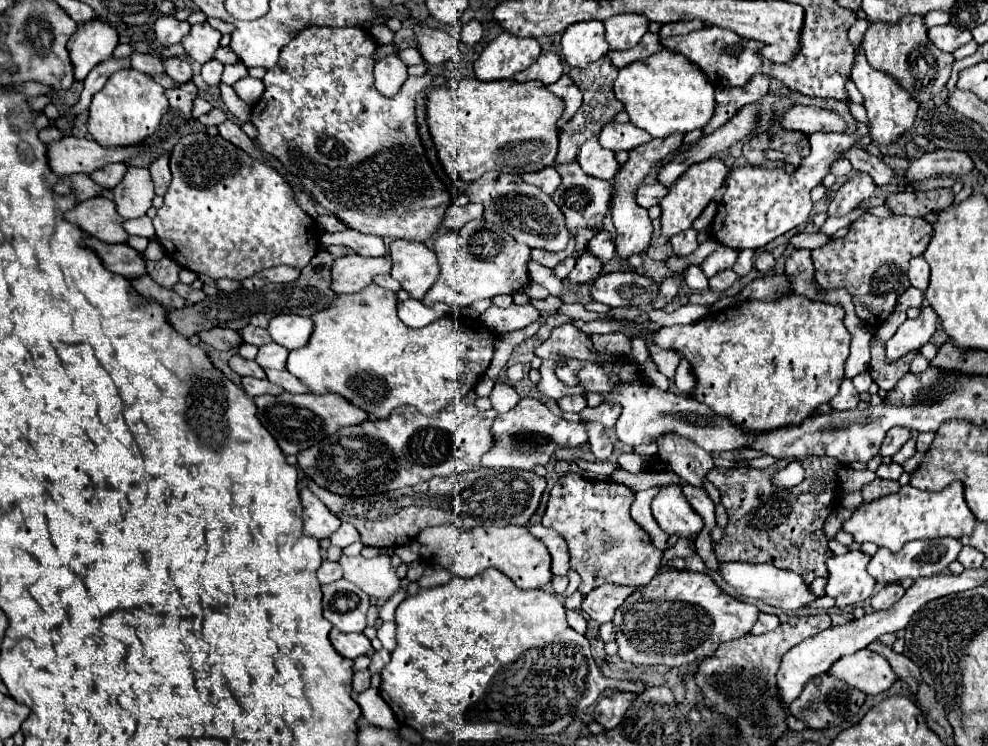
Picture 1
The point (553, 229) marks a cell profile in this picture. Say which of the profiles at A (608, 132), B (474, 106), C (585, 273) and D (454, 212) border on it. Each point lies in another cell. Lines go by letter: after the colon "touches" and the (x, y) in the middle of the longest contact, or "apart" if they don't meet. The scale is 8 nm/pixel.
A: apart
B: touches (498, 171)
C: apart
D: touches (482, 205)

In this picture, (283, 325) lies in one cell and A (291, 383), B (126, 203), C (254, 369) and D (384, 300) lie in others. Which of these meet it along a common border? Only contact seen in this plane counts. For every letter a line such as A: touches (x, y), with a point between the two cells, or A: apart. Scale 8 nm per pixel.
A: apart
B: apart
C: apart
D: touches (310, 336)

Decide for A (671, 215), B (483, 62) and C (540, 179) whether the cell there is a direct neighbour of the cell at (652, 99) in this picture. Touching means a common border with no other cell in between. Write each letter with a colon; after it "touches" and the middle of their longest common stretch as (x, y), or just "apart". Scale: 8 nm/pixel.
A: apart
B: apart
C: apart

